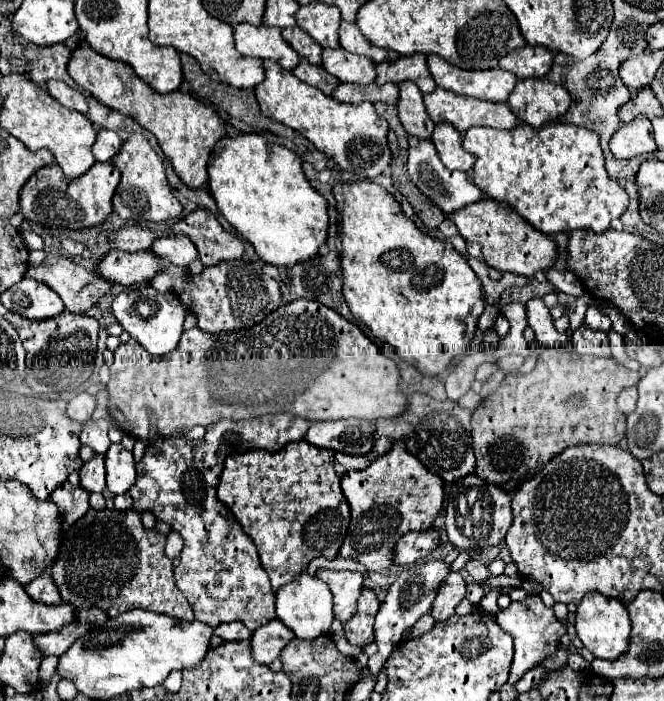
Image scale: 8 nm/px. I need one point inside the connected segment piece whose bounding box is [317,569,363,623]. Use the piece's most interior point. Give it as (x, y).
(345, 585)

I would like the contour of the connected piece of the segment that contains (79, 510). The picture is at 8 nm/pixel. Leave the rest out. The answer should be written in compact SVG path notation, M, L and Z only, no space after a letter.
M69 481L59 485L51 493L51 501L59 507L63 515L63 529L71 527L89 511L89 493L81 487L73 487Z

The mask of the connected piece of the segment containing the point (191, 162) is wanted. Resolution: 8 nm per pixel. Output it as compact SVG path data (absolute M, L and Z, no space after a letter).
M81 45L73 51L67 69L71 79L85 91L89 91L99 103L117 109L119 113L135 119L141 127L151 131L157 137L157 143L163 149L165 157L171 161L175 173L189 189L199 189L207 183L209 155L215 143L227 135L225 123L211 107L181 91L161 95L153 91L145 81L141 81L141 77L133 73L133 67L125 65L123 61L97 55L87 45Z

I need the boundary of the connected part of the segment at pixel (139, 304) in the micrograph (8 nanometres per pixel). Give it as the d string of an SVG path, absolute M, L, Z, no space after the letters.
M133 287L121 291L113 299L111 311L117 317L117 321L123 325L123 329L129 331L131 337L139 341L155 357L165 355L177 347L179 337L183 333L183 319L187 313L185 305L181 305L181 301L173 297L173 293L163 295L163 293L157 293L153 287L151 287L151 299L143 299L143 295Z

